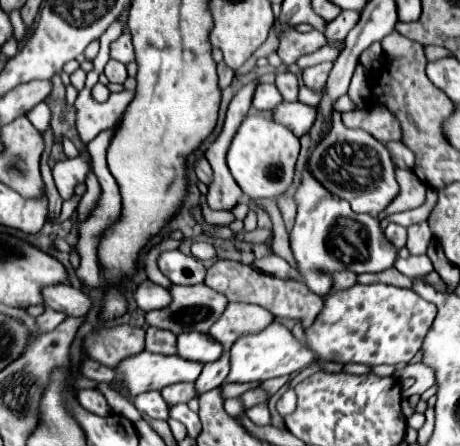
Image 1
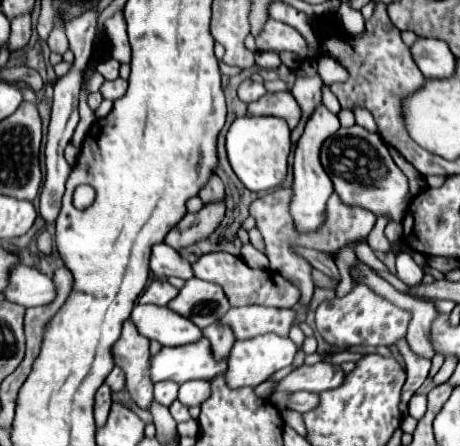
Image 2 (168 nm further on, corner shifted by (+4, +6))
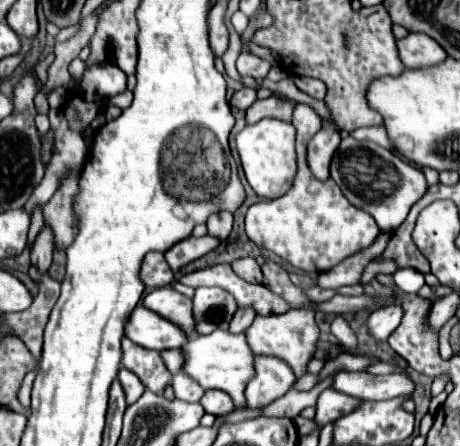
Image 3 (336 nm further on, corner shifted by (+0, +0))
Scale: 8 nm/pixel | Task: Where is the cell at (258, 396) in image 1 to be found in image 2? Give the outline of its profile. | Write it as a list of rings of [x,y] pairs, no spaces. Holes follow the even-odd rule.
[[[318,361],[316,365],[302,365],[302,367],[296,367],[284,379],[280,379],[272,389],[272,393],[278,393],[278,391],[320,393],[324,389],[334,389],[336,385],[340,385],[344,375],[346,373],[338,365],[326,363],[326,361]]]

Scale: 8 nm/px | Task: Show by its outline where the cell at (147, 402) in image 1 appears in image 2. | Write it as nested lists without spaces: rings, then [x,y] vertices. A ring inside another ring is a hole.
[[[174,381],[154,383],[154,401],[168,407],[172,401],[176,401],[176,389],[178,389],[178,383]]]

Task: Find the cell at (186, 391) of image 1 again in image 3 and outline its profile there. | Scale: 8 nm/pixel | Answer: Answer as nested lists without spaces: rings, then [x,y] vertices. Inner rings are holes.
[[[212,389],[212,391],[206,391],[204,397],[200,399],[202,407],[206,413],[212,413],[212,415],[228,415],[232,413],[236,407],[232,403],[232,397],[224,391],[218,391],[218,389]]]

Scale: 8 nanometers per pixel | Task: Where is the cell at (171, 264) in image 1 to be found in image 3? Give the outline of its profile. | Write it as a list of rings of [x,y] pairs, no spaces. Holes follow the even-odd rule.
[[[152,251],[142,259],[140,281],[144,283],[144,287],[150,287],[150,289],[166,287],[166,285],[170,285],[174,281],[174,273],[170,271],[168,263],[164,263],[162,253]]]

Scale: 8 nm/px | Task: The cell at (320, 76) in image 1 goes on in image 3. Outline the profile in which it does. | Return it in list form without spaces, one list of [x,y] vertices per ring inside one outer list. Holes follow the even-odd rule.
[[[296,105],[292,115],[292,125],[296,127],[296,153],[298,153],[298,175],[292,189],[272,201],[254,203],[246,213],[246,235],[252,243],[262,249],[268,249],[288,261],[294,269],[300,271],[328,271],[346,257],[370,247],[380,235],[380,227],[374,217],[352,203],[342,195],[340,187],[332,181],[318,181],[308,169],[306,147],[308,141],[320,131],[322,119],[308,105]]]

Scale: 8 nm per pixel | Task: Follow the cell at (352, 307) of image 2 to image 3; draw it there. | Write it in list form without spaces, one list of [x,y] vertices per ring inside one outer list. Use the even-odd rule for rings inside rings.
[[[386,305],[376,309],[368,319],[370,335],[378,341],[386,341],[388,335],[392,335],[392,331],[400,325],[402,317],[404,317],[404,309],[400,305]]]

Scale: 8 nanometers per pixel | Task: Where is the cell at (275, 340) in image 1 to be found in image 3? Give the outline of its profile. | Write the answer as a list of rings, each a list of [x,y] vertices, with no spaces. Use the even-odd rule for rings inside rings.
[[[258,357],[256,377],[246,387],[246,401],[250,409],[260,409],[286,395],[294,385],[292,369],[282,359]]]

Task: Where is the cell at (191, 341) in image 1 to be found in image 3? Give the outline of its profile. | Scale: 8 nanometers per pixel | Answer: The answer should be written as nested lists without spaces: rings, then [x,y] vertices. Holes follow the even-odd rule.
[[[136,305],[134,311],[128,315],[124,335],[136,345],[156,351],[176,349],[188,341],[186,335],[174,323],[162,319],[158,313],[148,311],[142,305]]]

